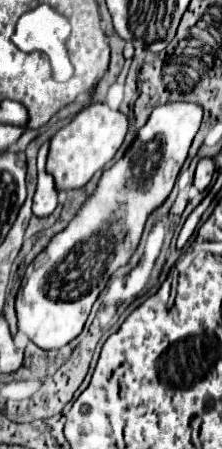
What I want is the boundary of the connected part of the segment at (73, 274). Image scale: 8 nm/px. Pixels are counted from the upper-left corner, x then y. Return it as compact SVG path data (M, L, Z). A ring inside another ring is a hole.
M170 103L154 109L148 123L138 131L134 143L128 147L124 157L116 161L112 167L102 171L102 177L94 193L82 203L82 207L78 209L76 217L68 223L68 227L56 233L50 239L48 247L28 265L26 277L16 297L18 329L24 331L30 337L30 341L36 343L40 349L60 349L82 333L90 313L80 313L80 297L98 297L100 291L106 287L110 275L130 261L140 243L146 219L170 195L174 181L186 161L192 139L200 129L200 123L202 123L202 107L196 103Z

